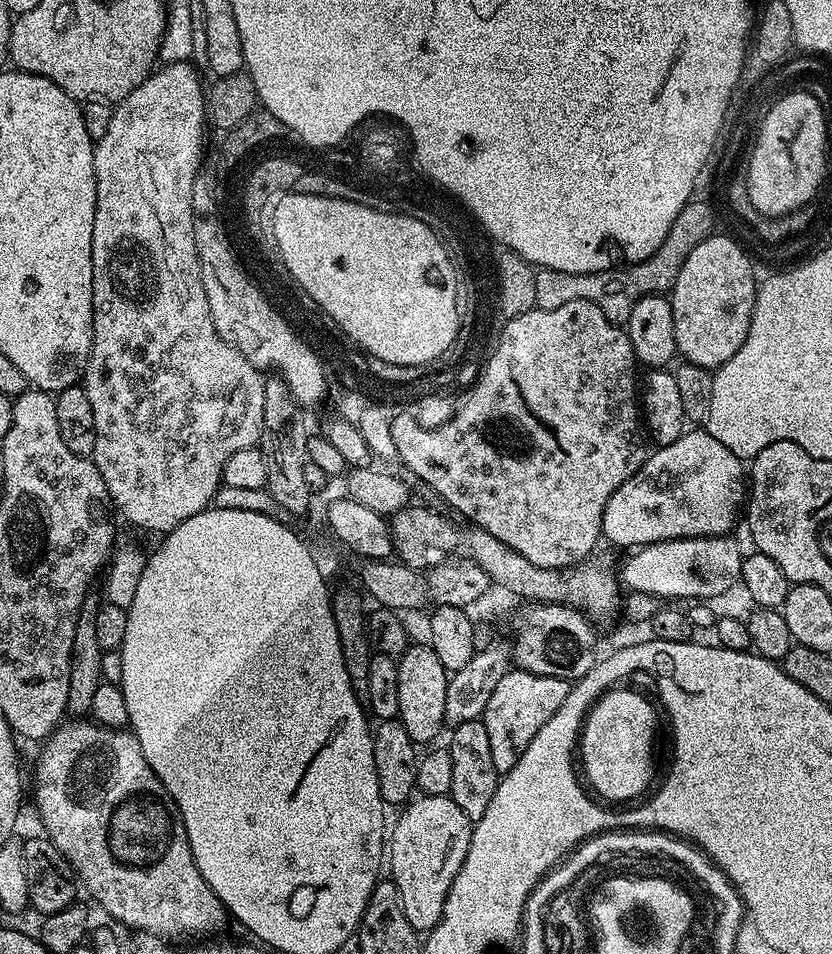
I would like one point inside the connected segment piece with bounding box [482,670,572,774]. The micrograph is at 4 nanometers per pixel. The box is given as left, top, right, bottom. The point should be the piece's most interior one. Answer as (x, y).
(522, 703)

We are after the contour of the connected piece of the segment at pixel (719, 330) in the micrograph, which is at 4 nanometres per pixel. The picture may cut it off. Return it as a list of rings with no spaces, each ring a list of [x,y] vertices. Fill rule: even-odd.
[[[713,234],[698,242],[698,246],[690,250],[690,258],[682,262],[682,270],[678,270],[678,278],[670,289],[677,353],[687,363],[709,370],[721,368],[723,364],[730,362],[730,358],[738,354],[742,342],[746,342],[757,287],[758,276],[752,273],[752,260],[744,253],[744,248],[738,241],[731,240],[728,236]]]

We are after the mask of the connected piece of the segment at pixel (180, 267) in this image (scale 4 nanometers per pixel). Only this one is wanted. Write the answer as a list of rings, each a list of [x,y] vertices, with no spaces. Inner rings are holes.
[[[188,62],[179,64],[165,63],[164,68],[157,67],[155,71],[149,74],[137,88],[119,101],[112,109],[110,118],[110,130],[106,130],[106,135],[94,144],[94,178],[96,179],[96,209],[94,210],[94,238],[92,239],[92,357],[88,359],[88,365],[84,367],[82,377],[82,387],[86,398],[90,398],[90,407],[94,409],[94,426],[96,427],[96,441],[94,450],[91,454],[91,461],[96,469],[102,474],[102,482],[106,482],[108,494],[115,511],[125,516],[136,528],[145,528],[148,532],[160,532],[167,534],[173,532],[178,525],[186,522],[186,518],[194,518],[194,514],[205,511],[213,503],[216,491],[221,491],[222,481],[224,479],[224,467],[226,462],[230,462],[233,454],[238,454],[238,450],[255,448],[260,443],[260,431],[262,430],[263,420],[263,392],[265,377],[261,369],[255,368],[244,355],[235,348],[233,344],[228,344],[214,330],[214,318],[210,318],[210,302],[206,302],[206,290],[202,290],[202,274],[198,266],[198,250],[194,242],[194,222],[192,221],[192,195],[194,186],[198,183],[196,176],[200,172],[200,155],[204,152],[204,124],[206,128],[206,88],[200,85],[200,76],[192,69],[193,65]]]

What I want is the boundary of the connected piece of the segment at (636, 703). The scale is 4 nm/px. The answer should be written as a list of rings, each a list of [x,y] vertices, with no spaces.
[[[623,687],[609,689],[594,703],[578,740],[586,776],[605,801],[624,802],[638,797],[649,786],[654,772],[651,758],[656,712],[646,697]]]

